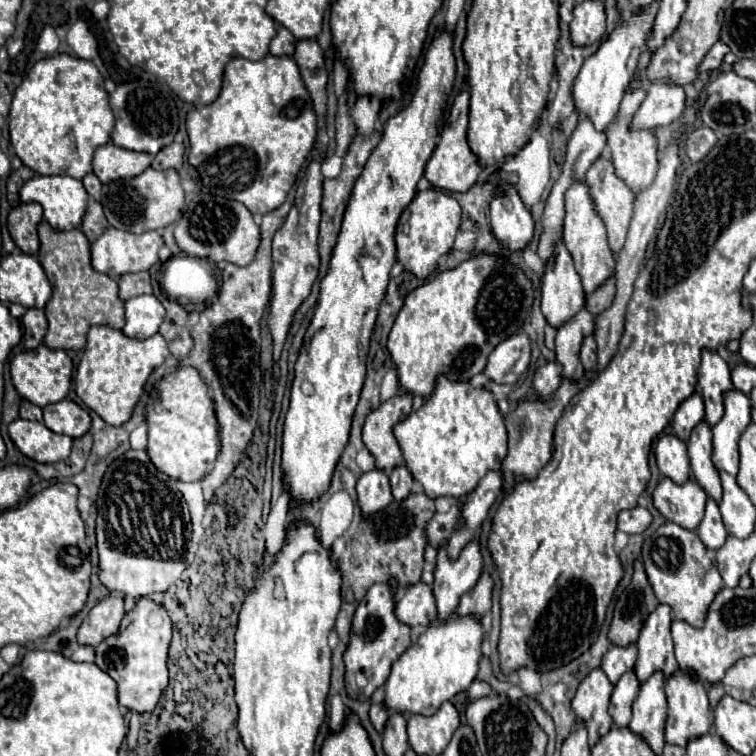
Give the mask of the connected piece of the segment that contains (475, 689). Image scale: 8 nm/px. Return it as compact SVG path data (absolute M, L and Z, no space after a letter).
M475 680L467 688L467 692L469 692L469 700L477 700L477 698L483 698L483 696L489 696L491 694L491 686L487 682L483 682L483 680Z

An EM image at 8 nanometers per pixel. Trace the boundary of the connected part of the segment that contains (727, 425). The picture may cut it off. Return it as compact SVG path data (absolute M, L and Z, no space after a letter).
M739 390L725 394L725 414L713 428L713 464L719 472L737 476L739 438L751 422L749 398Z

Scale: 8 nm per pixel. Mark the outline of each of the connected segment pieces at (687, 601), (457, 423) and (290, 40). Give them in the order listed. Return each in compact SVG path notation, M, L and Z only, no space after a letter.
M667 522L645 538L641 558L659 604L671 606L673 618L683 620L693 628L701 628L707 608L723 584L715 566L715 552L705 548L695 532L685 530L675 522Z
M437 376L435 390L425 404L397 422L393 434L401 446L407 468L423 484L429 498L463 498L475 490L487 470L499 470L507 454L507 430L495 396L487 388L473 388L469 380L451 382Z
M277 26L277 34L271 40L269 52L273 56L287 56L287 58L291 58L293 56L293 50L295 50L295 44L297 44L297 40L293 38L293 34L287 28Z

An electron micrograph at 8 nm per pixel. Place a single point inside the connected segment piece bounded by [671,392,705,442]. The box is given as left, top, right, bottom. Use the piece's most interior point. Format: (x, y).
(690, 413)

